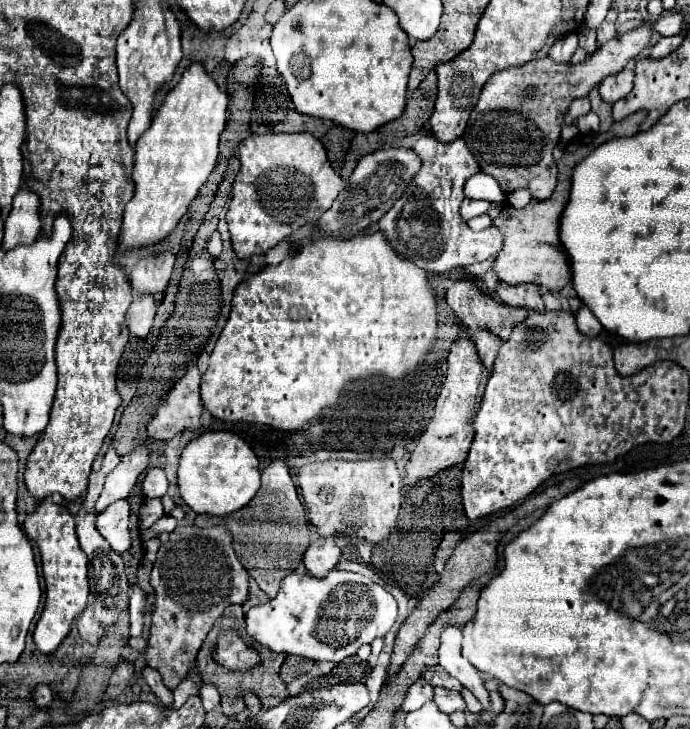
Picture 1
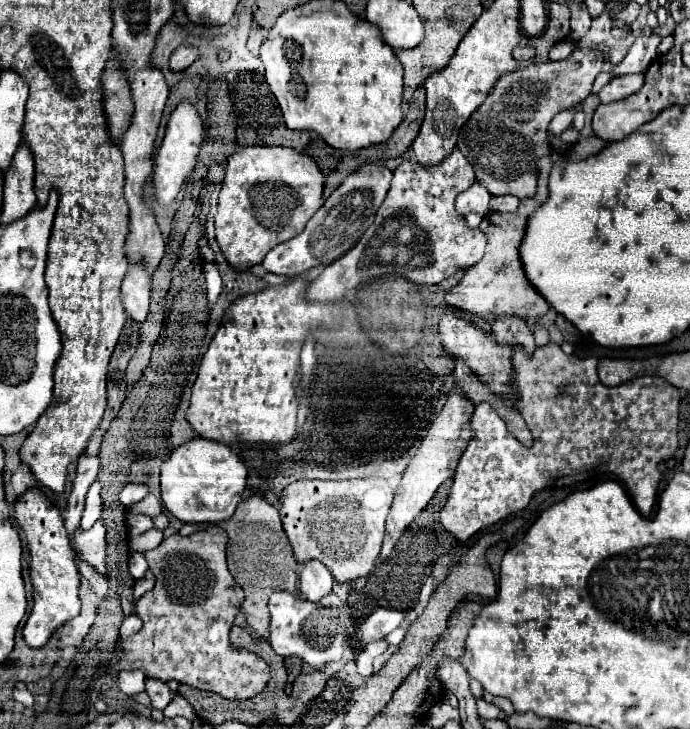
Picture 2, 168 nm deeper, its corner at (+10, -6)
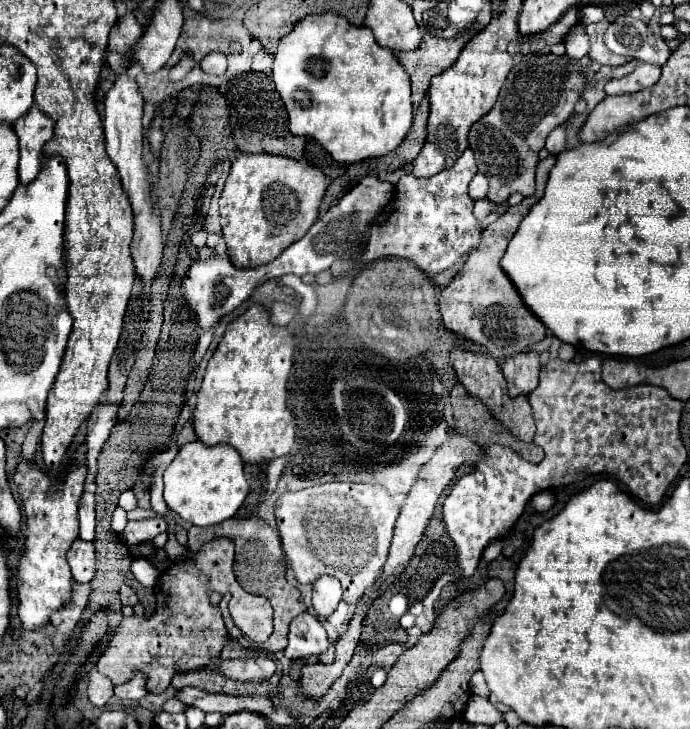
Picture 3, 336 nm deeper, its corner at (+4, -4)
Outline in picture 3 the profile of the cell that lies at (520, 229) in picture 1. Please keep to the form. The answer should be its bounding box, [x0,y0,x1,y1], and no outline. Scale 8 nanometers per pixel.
[440,154,554,360]

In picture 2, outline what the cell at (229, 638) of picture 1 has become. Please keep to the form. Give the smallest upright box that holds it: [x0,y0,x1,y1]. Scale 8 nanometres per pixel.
[106,526,270,700]

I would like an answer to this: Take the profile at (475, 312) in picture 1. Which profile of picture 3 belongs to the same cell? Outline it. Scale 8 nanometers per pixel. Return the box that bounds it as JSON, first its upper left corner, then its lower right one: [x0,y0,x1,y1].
[450,348,536,442]

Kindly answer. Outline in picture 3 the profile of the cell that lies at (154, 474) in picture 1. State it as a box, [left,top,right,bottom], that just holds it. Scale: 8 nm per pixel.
[118,490,138,510]

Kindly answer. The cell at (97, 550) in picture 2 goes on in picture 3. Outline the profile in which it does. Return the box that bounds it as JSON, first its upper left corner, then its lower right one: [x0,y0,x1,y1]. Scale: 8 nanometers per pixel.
[66,540,96,582]

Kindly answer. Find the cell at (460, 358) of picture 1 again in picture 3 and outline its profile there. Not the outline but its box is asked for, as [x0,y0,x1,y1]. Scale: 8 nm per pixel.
[384,430,482,586]

